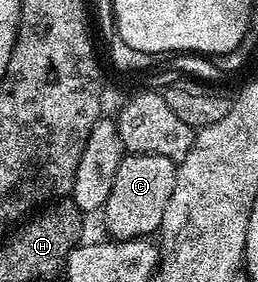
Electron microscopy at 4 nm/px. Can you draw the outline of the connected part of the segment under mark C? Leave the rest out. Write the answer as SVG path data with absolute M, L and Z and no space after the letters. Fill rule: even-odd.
M126 154L116 168L116 180L112 180L112 192L108 192L106 205L102 207L101 217L106 217L106 230L111 239L123 242L133 238L150 238L162 228L164 212L168 199L176 184L176 163L168 156L155 154Z

